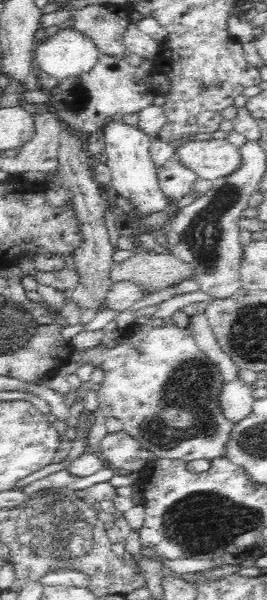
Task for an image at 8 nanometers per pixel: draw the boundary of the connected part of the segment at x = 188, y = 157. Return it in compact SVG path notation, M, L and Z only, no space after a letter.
M227 139L188 143L179 147L178 153L184 166L191 168L200 178L212 182L231 177L243 167L240 148Z

